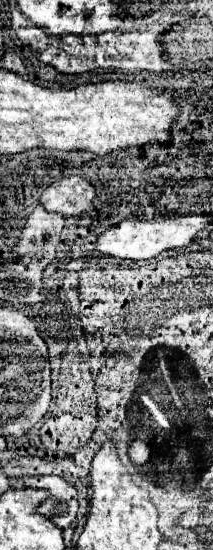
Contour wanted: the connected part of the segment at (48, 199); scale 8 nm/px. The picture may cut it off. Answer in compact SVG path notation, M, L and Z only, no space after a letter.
M68 176L56 180L48 186L40 198L48 212L58 212L62 216L80 216L94 202L94 186L80 176Z

